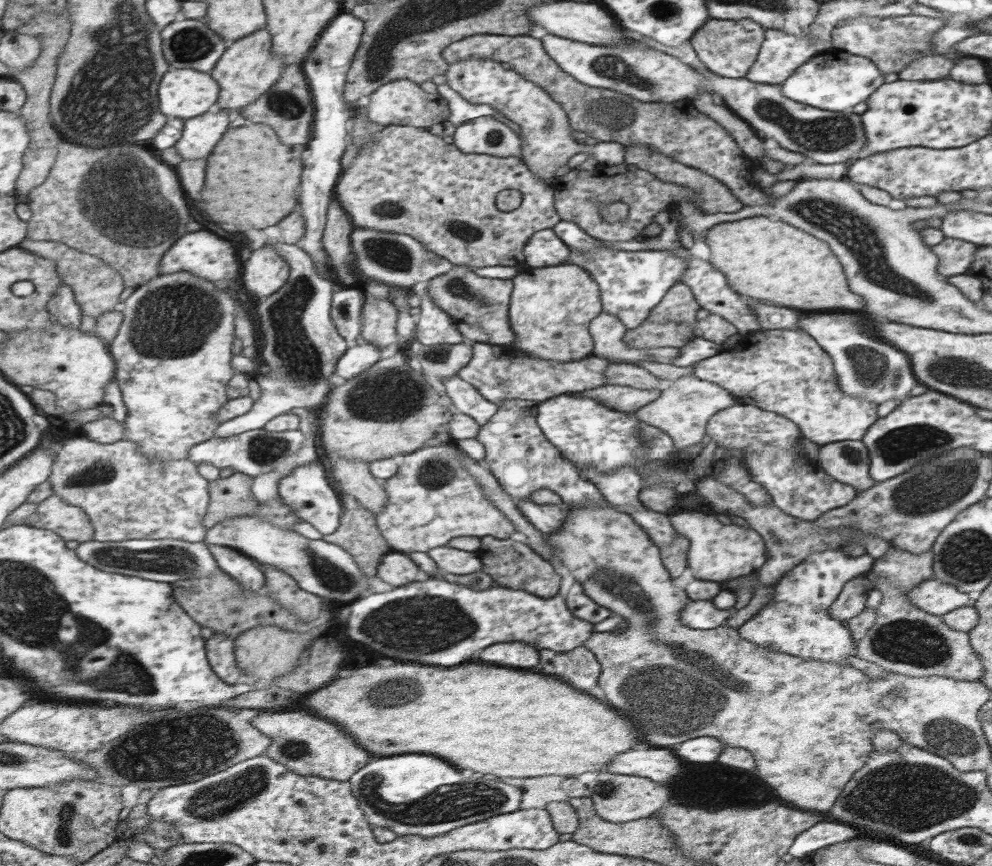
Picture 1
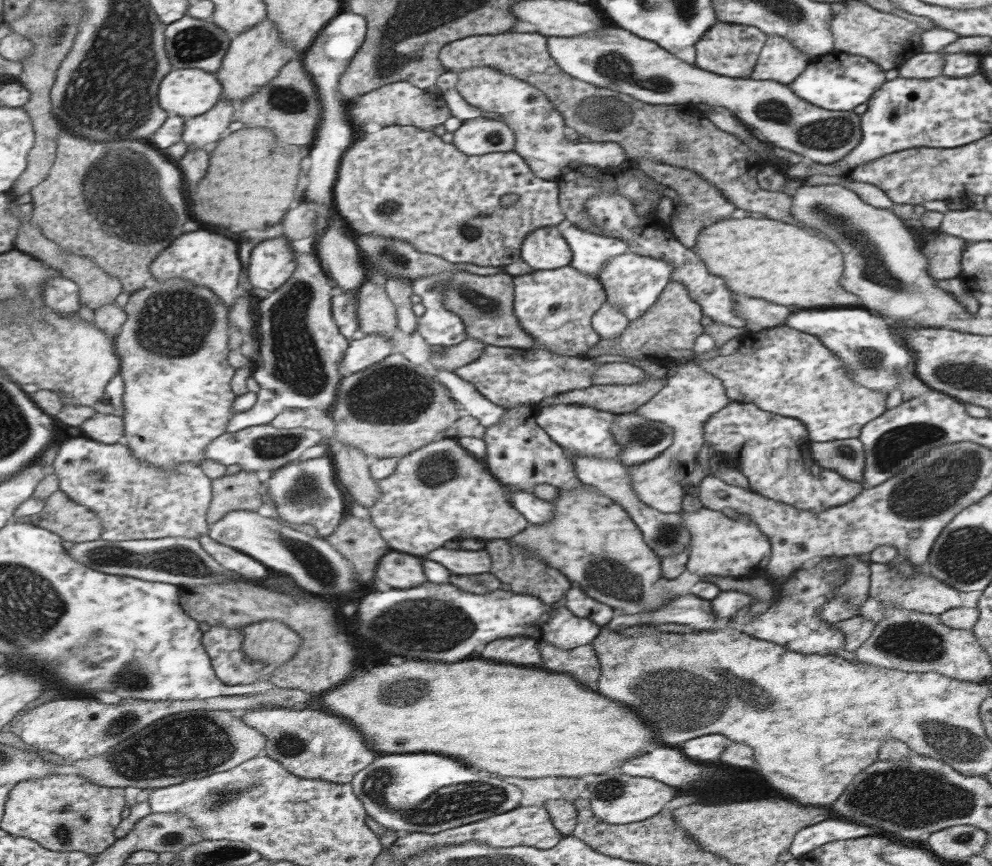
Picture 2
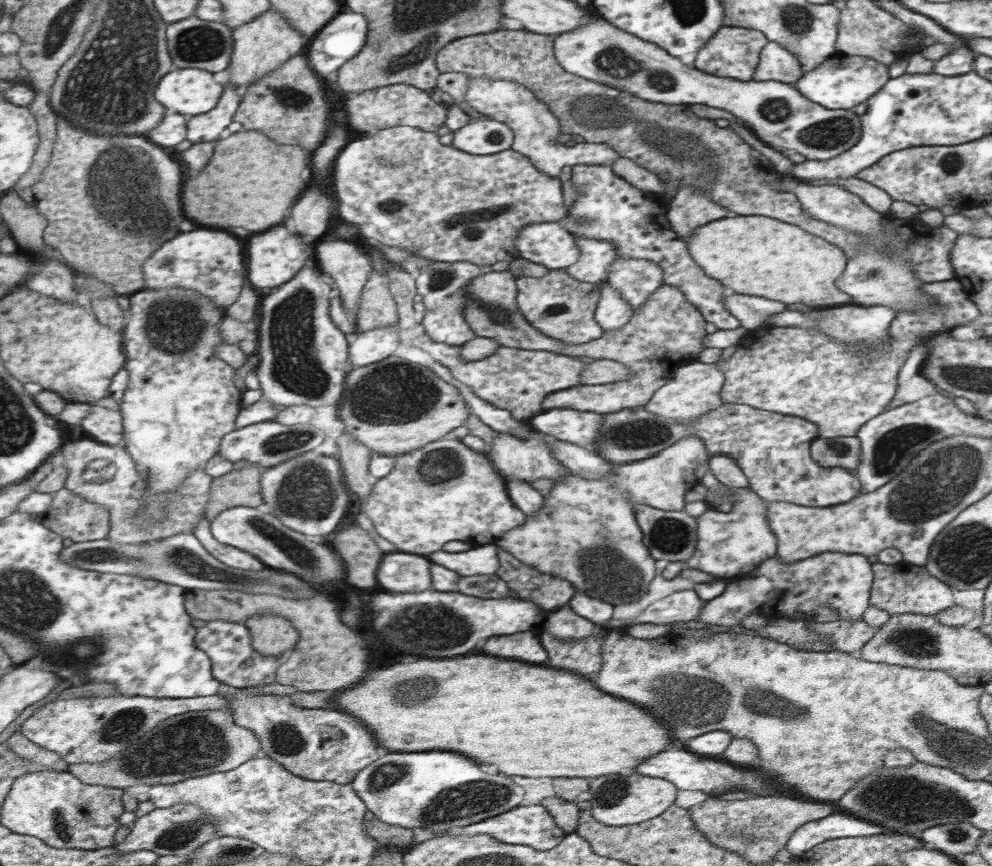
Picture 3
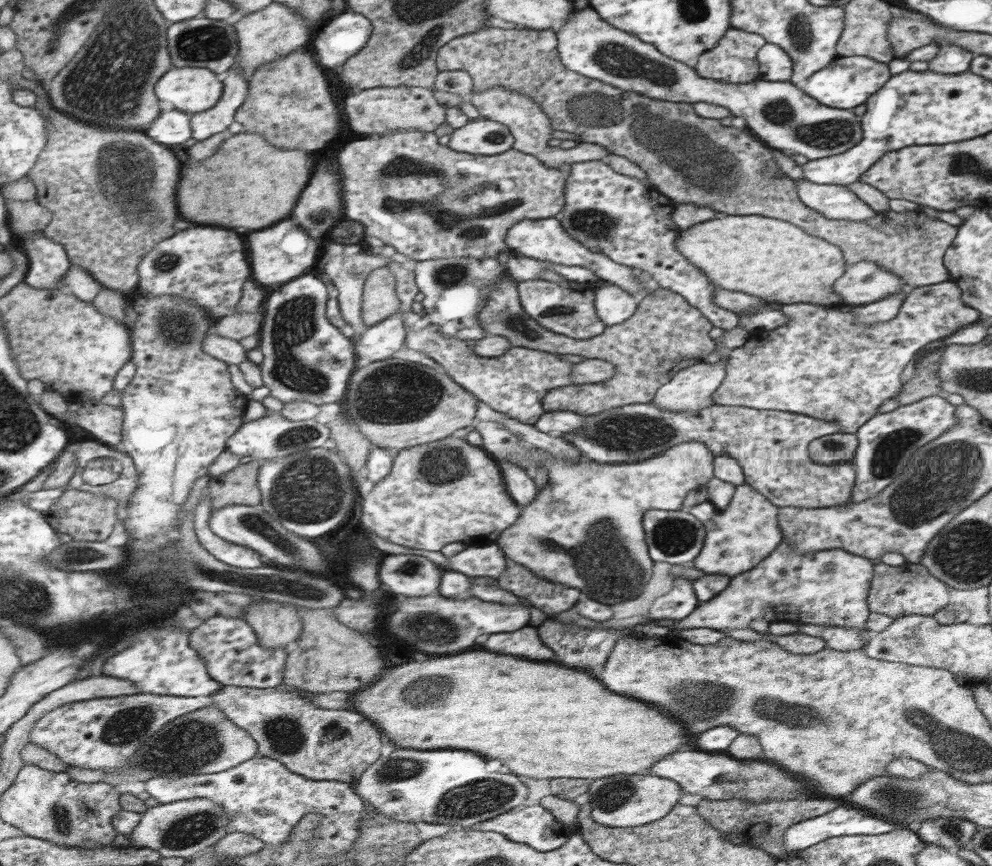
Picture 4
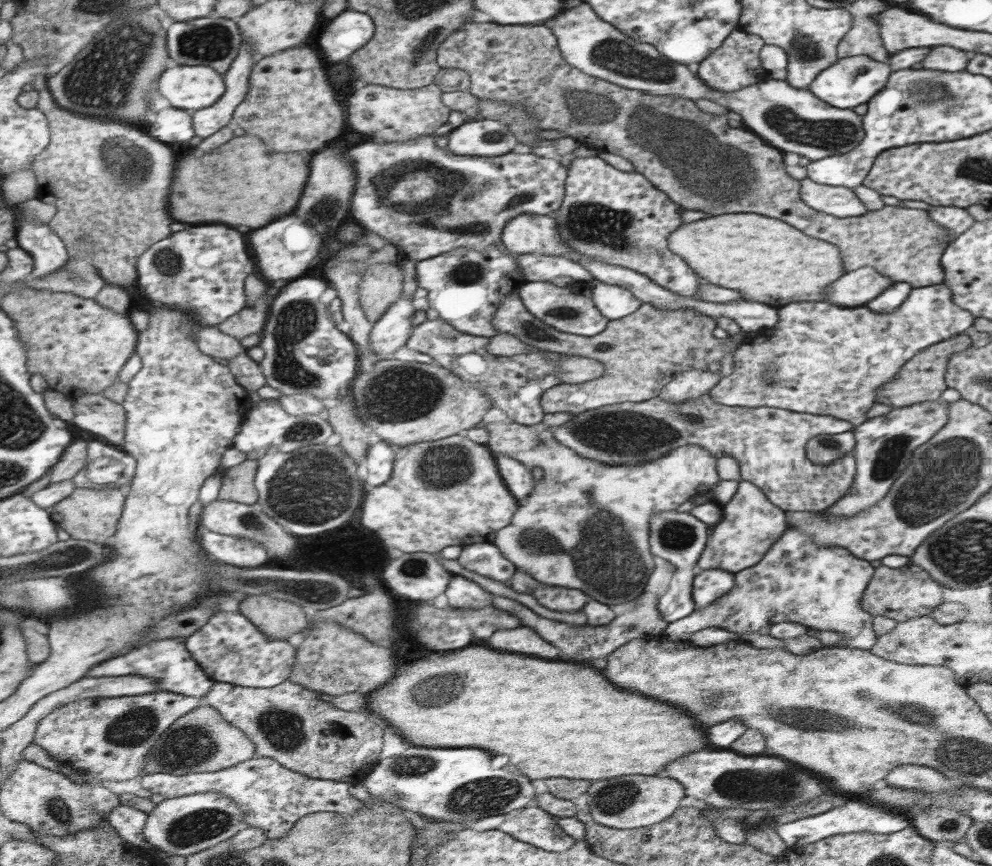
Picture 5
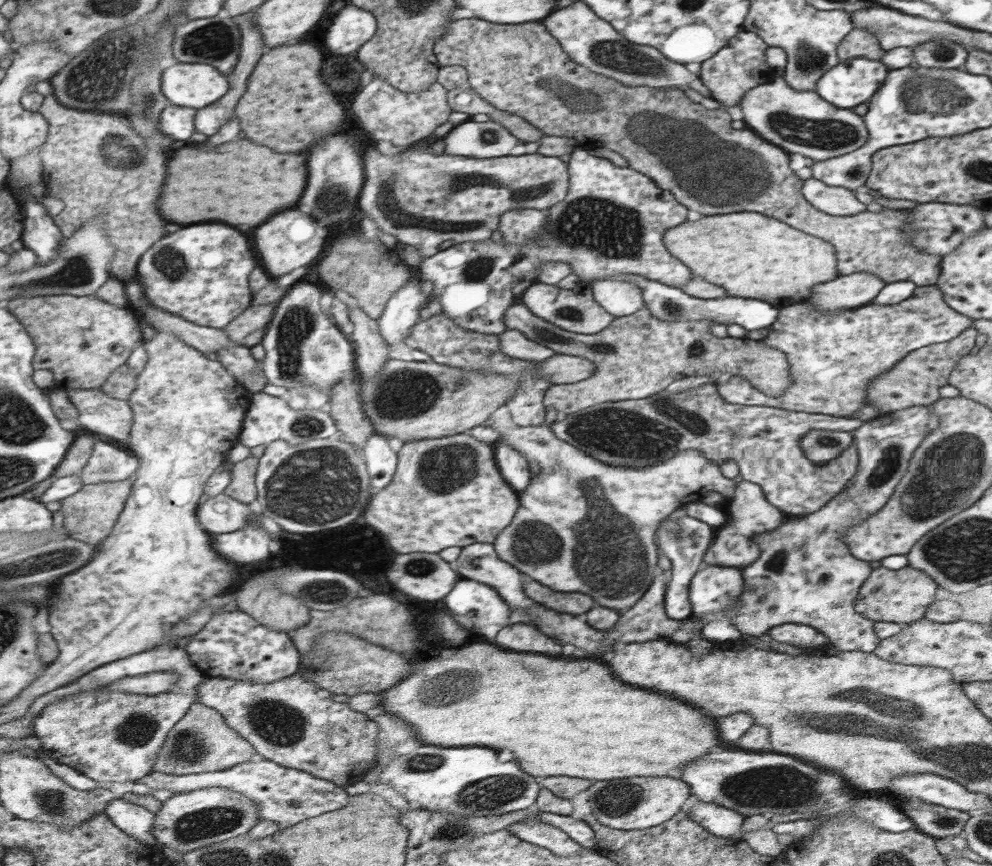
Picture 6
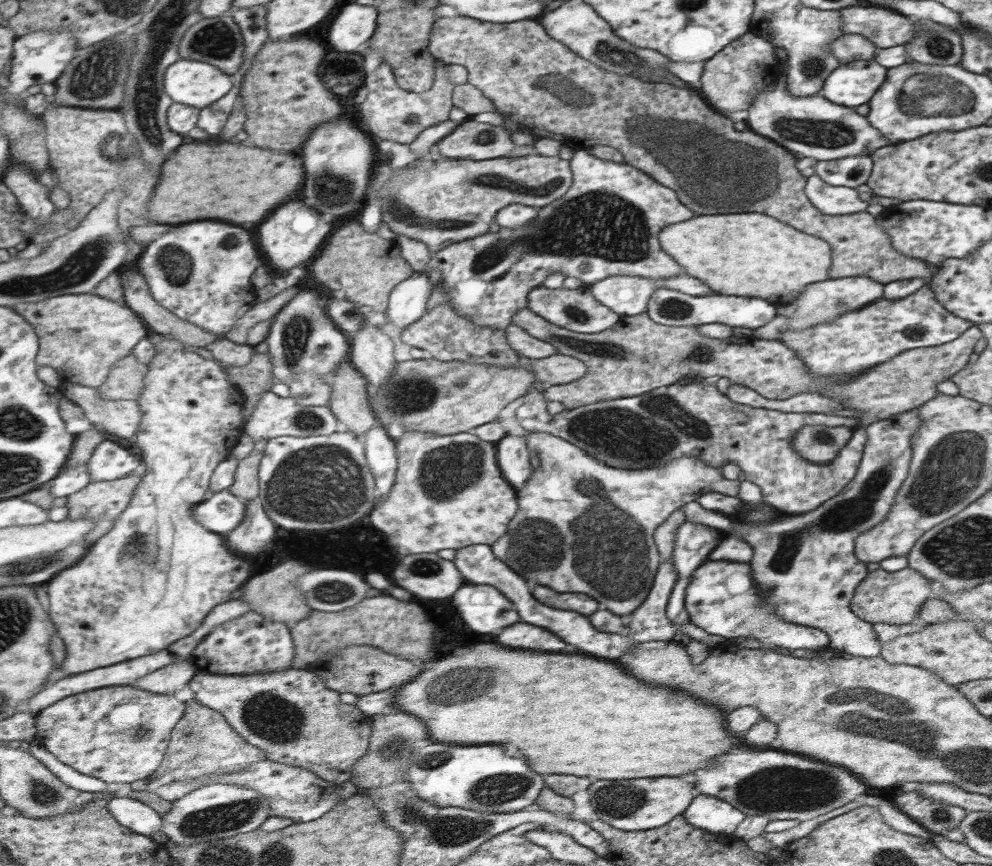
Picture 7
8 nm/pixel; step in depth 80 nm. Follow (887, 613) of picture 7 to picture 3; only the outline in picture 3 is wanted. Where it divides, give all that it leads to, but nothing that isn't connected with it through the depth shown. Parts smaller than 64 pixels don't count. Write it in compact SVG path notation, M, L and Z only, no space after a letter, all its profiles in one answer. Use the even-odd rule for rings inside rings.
M902 562L897 565L872 564L872 588L868 604L897 615L936 615L953 606L953 588L930 575L922 566Z

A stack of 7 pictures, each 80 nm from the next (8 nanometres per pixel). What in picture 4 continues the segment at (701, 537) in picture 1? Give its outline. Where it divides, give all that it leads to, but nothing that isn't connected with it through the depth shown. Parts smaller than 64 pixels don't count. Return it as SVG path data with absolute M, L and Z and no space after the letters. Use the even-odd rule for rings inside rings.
M716 455L713 466L715 477L735 487L727 506L722 511L717 510L708 522L703 523L705 534L702 547L692 562L694 568L703 573L735 576L755 566L783 540L781 526L778 525L778 507L744 482L745 474L734 458Z

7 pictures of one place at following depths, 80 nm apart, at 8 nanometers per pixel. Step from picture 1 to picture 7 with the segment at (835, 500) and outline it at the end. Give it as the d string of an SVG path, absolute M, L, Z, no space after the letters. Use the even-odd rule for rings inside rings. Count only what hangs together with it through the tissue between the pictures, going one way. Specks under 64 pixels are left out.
M688 380L684 385L673 383L636 397L597 401L592 405L583 405L576 409L563 409L553 415L545 410L546 403L536 387L524 394L524 400L523 404L515 409L516 420L523 429L556 435L557 438L580 448L609 467L620 467L625 470L655 468L681 456L694 456L715 467L727 462L735 462L741 469L741 477L760 487L764 503L782 514L808 513L846 488L855 479L865 442L868 441L865 429L859 426L858 420L853 417L823 413L792 413L745 406L733 402L725 394L725 390L721 390L721 386ZM805 425L846 426L854 431L852 439L831 461L826 461L825 464L810 463L801 458L792 446L797 432Z

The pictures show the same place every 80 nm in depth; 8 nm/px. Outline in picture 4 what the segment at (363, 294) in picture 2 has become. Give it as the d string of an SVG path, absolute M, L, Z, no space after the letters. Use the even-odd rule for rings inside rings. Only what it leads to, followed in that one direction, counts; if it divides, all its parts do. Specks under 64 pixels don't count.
M387 266L370 272L365 286L362 309L363 320L368 328L399 310L399 300L395 296L395 277Z

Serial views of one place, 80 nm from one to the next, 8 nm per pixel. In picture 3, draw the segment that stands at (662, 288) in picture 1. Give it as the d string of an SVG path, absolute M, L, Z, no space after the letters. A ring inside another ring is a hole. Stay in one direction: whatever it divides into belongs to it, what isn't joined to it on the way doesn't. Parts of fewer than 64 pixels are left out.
M615 258L604 280L635 310L663 285L663 267L640 258Z

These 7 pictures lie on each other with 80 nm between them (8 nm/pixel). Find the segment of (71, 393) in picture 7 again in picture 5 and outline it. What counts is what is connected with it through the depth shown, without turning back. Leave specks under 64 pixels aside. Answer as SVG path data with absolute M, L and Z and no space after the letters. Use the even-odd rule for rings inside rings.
M104 393L76 395L73 401L76 416L72 424L103 436L107 442L125 445L128 412L124 403L117 403Z

